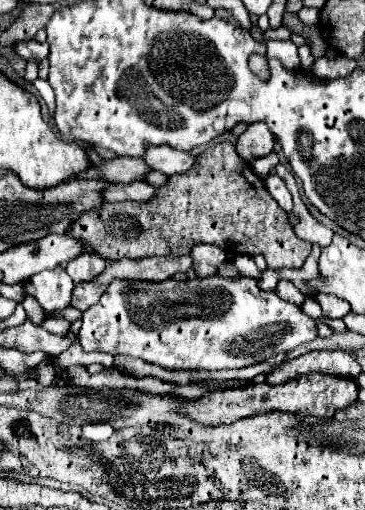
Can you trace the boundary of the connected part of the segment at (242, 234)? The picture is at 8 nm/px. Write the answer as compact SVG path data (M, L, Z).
M225 141L225 143L217 143L209 149L205 149L201 155L197 155L195 159L195 165L183 173L183 175L171 175L167 179L167 183L163 187L157 189L157 195L145 203L139 203L139 201L119 201L119 203L101 203L101 207L95 207L91 211L85 211L83 215L79 215L79 219L73 221L73 225L67 229L67 233L75 239L79 239L85 247L89 247L87 253L95 253L103 259L145 259L145 257L157 257L157 255L163 255L163 257L181 257L181 255L189 255L189 251L195 247L195 245L201 245L201 243L209 243L209 245L215 245L215 247L221 247L227 255L263 255L267 259L267 267L269 269L281 269L281 267L287 267L287 269L299 269L303 265L303 261L307 259L309 251L311 251L311 243L305 243L301 239L297 239L293 235L293 227L289 223L289 217L287 213L277 205L277 201L269 195L267 187L265 187L265 181L261 177L257 177L251 169L251 165L247 161L243 161L237 151L235 151L235 145Z

